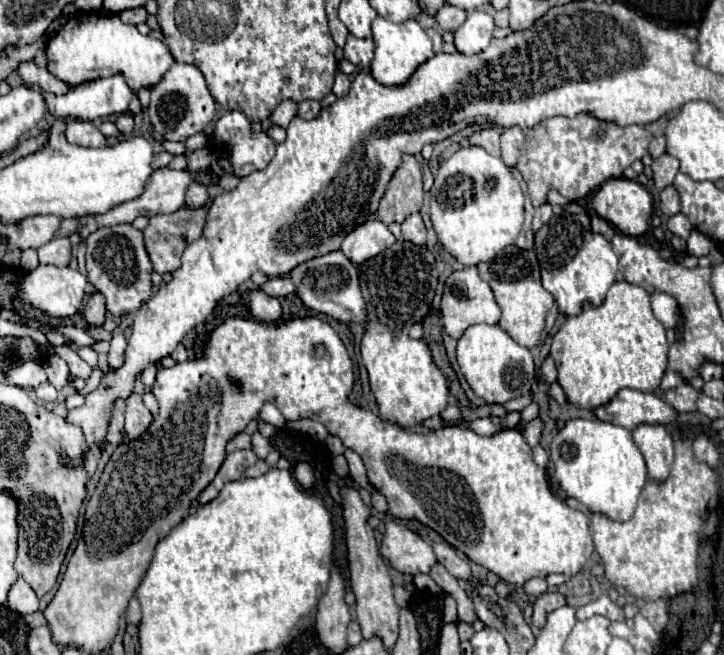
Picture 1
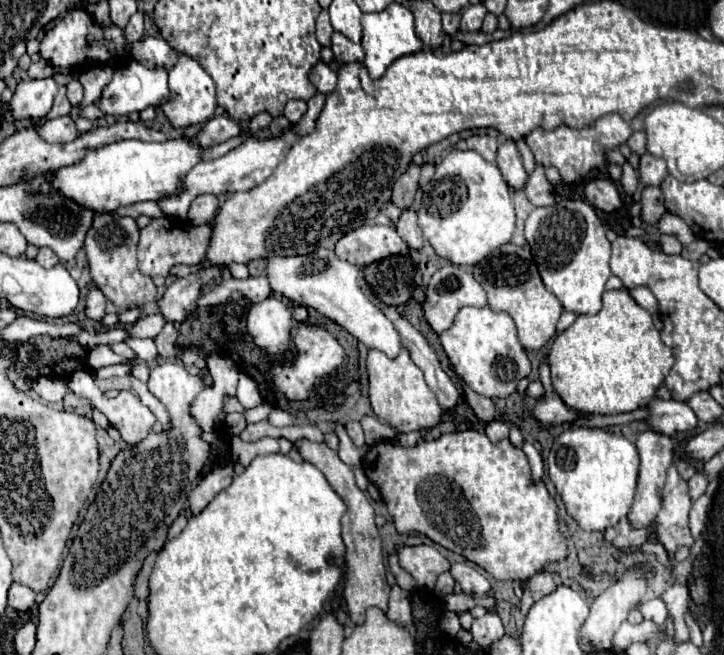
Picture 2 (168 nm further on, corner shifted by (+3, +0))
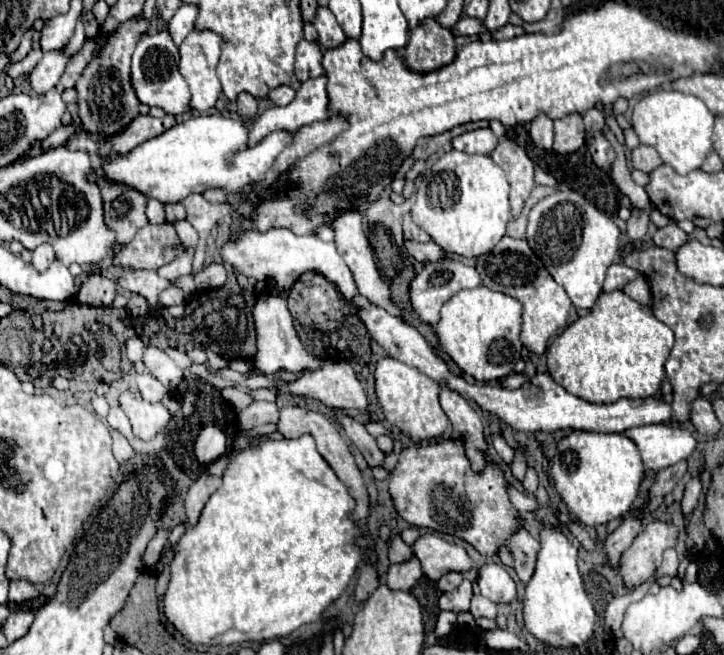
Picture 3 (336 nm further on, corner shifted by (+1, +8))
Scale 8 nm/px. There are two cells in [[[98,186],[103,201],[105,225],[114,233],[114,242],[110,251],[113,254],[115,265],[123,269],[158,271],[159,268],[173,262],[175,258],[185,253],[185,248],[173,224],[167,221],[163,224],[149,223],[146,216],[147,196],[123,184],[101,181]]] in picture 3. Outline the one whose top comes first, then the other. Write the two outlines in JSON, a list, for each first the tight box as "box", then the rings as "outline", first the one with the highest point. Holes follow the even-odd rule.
[{"box":[98,181,149,254],"outline":[[[101,181],[98,186],[103,201],[105,225],[114,233],[114,242],[110,247],[114,254],[125,248],[136,232],[149,223],[146,216],[148,199],[137,189],[123,184]]]},{"box":[113,222,185,271],"outline":[[[169,222],[148,223],[136,232],[125,248],[113,254],[114,264],[121,268],[136,268],[158,271],[185,253],[175,227]]]}]

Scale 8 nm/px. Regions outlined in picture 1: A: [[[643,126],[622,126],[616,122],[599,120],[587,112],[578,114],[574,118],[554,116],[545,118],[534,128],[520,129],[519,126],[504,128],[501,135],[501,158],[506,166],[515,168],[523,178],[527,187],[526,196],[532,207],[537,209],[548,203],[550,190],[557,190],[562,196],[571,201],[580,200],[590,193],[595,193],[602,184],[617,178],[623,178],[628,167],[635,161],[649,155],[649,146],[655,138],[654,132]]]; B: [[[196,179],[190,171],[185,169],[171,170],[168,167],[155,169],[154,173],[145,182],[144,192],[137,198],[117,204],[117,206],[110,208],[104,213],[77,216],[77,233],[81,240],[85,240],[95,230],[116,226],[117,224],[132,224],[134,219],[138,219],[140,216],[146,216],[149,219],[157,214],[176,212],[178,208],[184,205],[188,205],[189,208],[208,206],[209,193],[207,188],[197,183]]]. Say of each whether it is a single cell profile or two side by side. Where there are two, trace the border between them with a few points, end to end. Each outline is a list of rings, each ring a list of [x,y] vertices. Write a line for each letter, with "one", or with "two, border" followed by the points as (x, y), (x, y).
A: two, border (523, 129), (524, 143), (520, 149), (520, 155), (515, 163), (515, 167)
B: two, border (195, 181), (192, 181), (186, 187), (184, 192), (185, 204)

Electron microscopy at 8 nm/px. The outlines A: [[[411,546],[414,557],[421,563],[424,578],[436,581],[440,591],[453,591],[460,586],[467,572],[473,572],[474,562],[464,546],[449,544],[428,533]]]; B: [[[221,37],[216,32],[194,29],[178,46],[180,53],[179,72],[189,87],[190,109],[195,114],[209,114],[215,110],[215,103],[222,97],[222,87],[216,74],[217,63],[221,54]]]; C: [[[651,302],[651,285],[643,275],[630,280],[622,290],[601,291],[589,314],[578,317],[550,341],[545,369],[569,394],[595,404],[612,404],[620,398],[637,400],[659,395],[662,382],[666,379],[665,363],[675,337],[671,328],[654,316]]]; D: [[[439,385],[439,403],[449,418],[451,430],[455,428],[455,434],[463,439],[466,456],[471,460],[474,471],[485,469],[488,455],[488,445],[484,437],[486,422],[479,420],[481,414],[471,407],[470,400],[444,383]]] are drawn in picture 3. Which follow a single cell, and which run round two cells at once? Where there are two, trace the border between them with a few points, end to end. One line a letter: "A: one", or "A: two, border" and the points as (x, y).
A: two, border (464, 574), (453, 570), (445, 573), (436, 581)
B: one
C: two, border (622, 291), (640, 303), (649, 306)
D: one

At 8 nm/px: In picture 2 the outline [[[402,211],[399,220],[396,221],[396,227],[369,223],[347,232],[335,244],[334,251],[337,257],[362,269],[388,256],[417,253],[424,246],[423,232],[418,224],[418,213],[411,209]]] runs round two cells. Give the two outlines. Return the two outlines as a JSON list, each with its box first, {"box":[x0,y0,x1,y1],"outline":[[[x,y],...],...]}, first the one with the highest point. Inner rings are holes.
[{"box":[396,209,424,253],"outline":[[[411,209],[402,210],[396,221],[396,232],[408,244],[411,252],[417,253],[424,246],[423,232],[418,224],[418,213]]]},{"box":[334,223,412,268],"outline":[[[373,223],[360,226],[356,230],[347,232],[345,236],[336,242],[334,247],[335,254],[341,260],[354,264],[355,267],[364,268],[368,264],[379,261],[383,258],[393,255],[410,255],[412,254],[408,244],[404,242],[396,232],[396,227],[386,225],[376,225]]]}]

